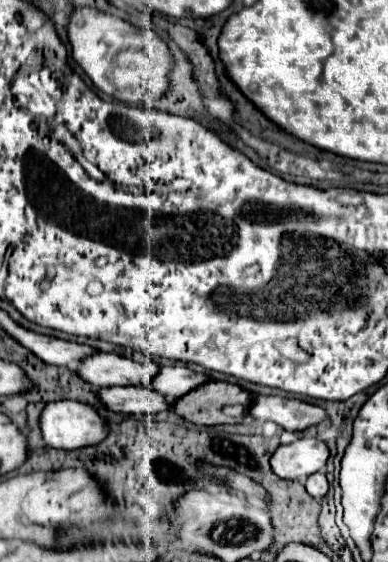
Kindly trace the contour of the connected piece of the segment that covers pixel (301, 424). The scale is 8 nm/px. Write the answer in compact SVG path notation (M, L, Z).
M261 395L249 407L249 417L259 421L275 421L283 429L297 433L319 425L327 417L327 411L319 405L293 399L293 397Z

